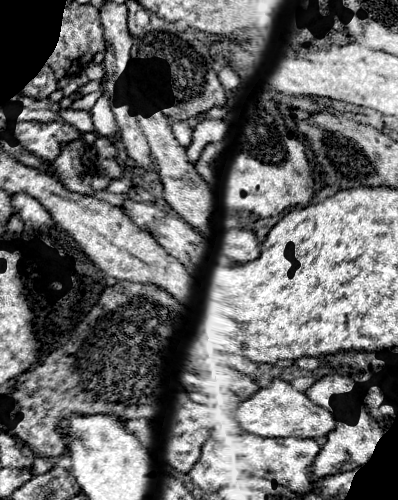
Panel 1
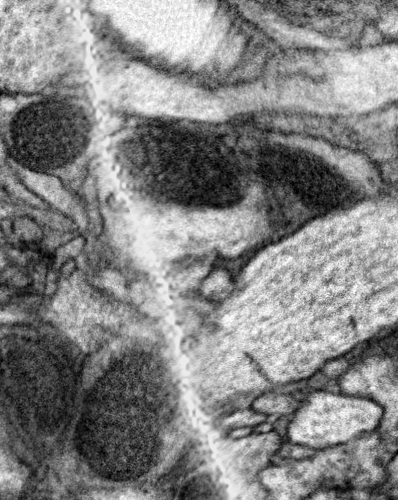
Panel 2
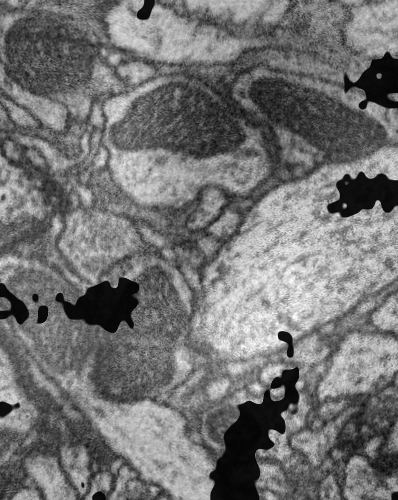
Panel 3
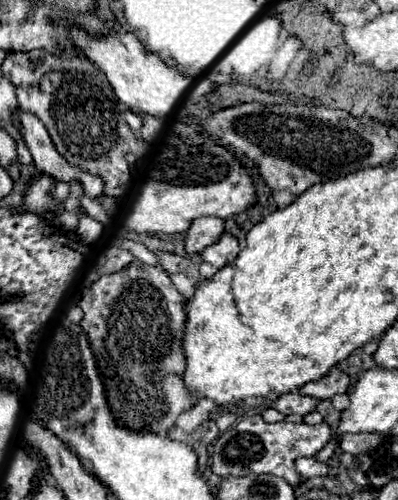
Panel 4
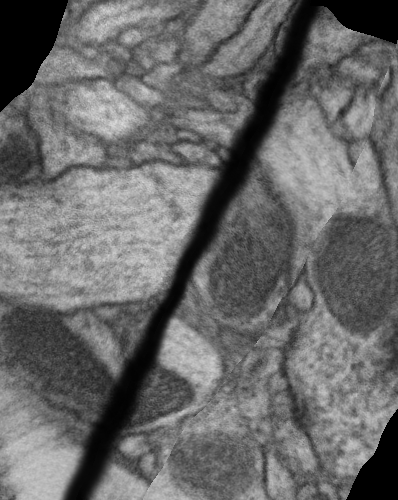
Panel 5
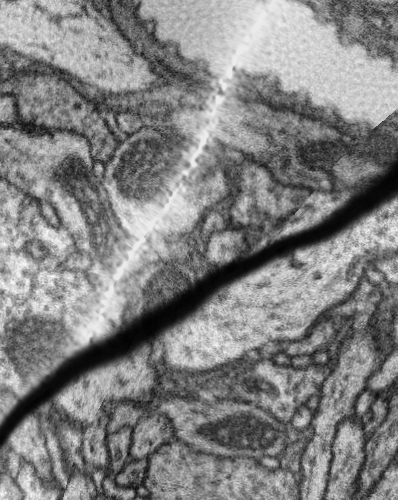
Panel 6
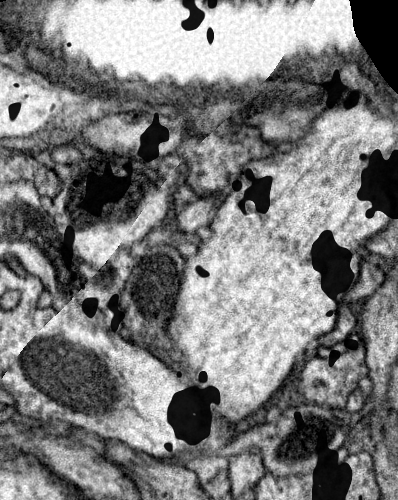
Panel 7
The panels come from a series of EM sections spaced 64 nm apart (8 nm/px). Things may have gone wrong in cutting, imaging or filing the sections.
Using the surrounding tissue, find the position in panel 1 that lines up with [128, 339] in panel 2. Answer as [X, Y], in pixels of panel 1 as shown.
[170, 285]

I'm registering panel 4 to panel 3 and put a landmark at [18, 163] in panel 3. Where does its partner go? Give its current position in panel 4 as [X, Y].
[49, 233]

